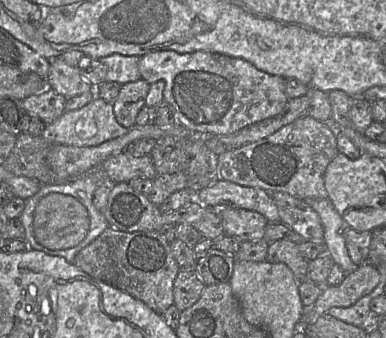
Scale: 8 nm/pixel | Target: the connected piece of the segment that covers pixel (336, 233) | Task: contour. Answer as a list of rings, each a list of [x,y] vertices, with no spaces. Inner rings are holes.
[[[328,198],[308,201],[311,208],[317,212],[324,229],[324,243],[327,253],[334,263],[338,264],[345,273],[354,271],[358,266],[349,257],[344,231],[348,227]]]

